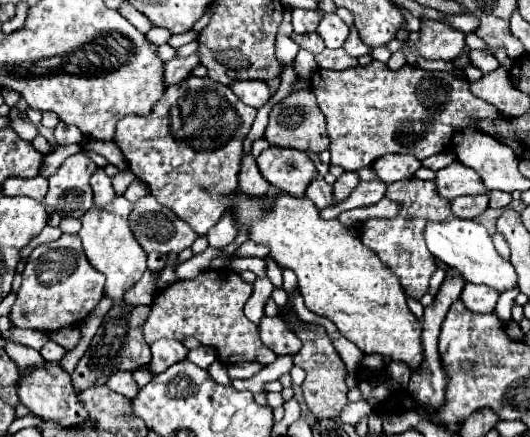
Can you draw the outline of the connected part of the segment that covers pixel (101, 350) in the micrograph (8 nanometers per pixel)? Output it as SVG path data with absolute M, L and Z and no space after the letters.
M113 305L111 311L103 317L103 323L93 337L87 353L79 361L75 373L71 375L75 391L91 387L91 385L103 385L113 371L135 371L141 365L145 365L151 359L149 345L143 341L143 323L147 321L151 307L149 305Z

